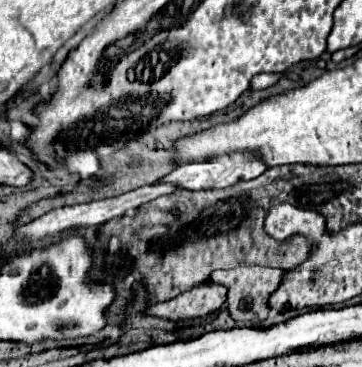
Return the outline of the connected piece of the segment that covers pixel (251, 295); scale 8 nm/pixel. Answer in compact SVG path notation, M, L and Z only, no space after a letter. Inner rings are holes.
M256 265L253 267L244 266L234 267L228 271L214 271L210 275L210 281L220 283L228 289L228 299L226 299L226 309L230 311L232 319L242 321L242 323L258 323L264 321L268 317L270 307L266 305L270 293L274 293L274 289L278 289L278 285L282 283L282 269L274 269L272 267L260 267Z

